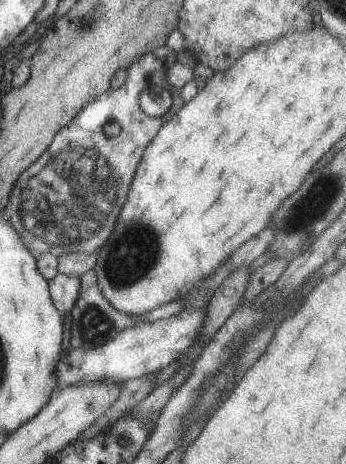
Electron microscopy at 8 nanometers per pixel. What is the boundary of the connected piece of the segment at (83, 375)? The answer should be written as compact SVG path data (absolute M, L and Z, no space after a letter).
M206 305L198 309L183 309L178 314L152 322L141 320L132 327L118 332L113 340L98 347L86 349L67 346L61 349L54 371L54 393L61 387L78 385L85 381L97 382L105 379L123 384L126 380L155 373L180 355L189 354L186 349L196 342L205 317Z

